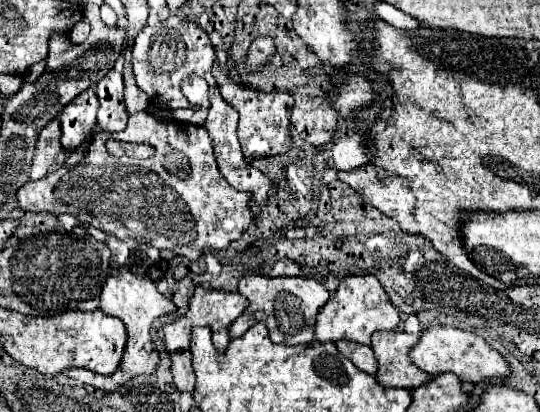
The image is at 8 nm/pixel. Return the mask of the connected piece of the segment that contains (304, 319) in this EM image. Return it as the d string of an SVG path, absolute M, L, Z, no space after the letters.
M245 276L239 280L239 294L249 300L247 310L229 326L229 338L237 338L245 334L257 320L255 312L265 312L263 322L269 328L269 336L275 344L295 346L295 344L309 344L313 342L313 326L317 320L319 310L329 300L327 288L307 276L299 278L267 278L267 276Z

